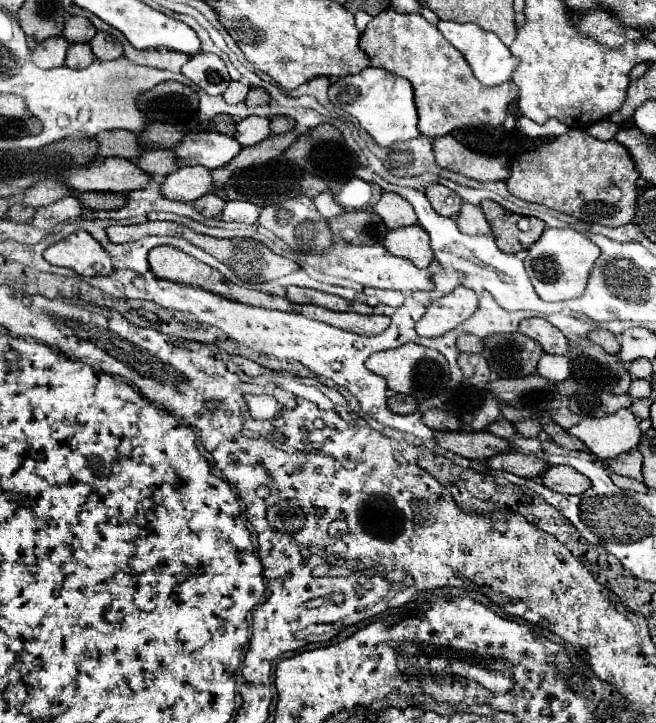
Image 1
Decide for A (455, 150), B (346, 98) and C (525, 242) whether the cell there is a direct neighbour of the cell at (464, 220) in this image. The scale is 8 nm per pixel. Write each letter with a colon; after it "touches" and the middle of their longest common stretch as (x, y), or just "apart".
A: apart
B: apart
C: touches (483, 212)

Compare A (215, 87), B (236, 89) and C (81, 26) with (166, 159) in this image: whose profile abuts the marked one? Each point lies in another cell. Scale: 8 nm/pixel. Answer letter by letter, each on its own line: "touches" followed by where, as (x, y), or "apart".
A: apart
B: apart
C: apart

